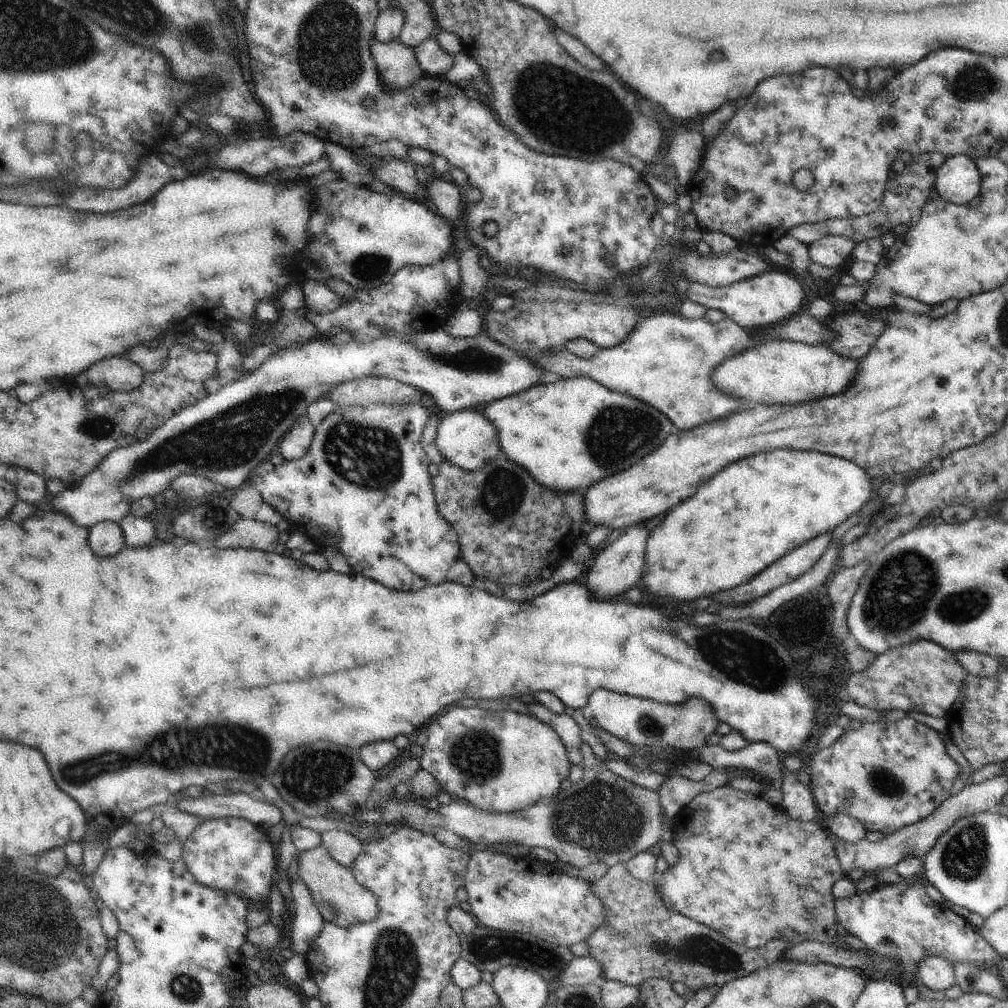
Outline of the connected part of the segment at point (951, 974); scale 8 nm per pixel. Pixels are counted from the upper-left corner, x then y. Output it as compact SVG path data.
M935 954L925 958L917 966L918 979L932 991L945 991L955 983L955 971L948 960Z

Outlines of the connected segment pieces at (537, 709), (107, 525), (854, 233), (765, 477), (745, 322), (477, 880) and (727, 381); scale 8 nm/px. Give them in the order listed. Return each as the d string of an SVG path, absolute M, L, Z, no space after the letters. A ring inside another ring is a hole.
M530 704L530 714L548 724L560 736L570 763L582 767L581 732L574 718L565 713L555 714L542 704Z
M100 522L89 528L90 548L104 556L114 556L125 547L123 528L115 522Z
M929 152L920 155L912 154L912 160L906 164L904 171L886 182L886 188L882 204L870 214L861 217L830 218L814 224L804 223L787 232L786 236L796 238L802 244L812 244L816 240L828 235L840 235L853 240L856 244L880 239L884 234L892 232L900 224L906 224L908 228L914 228L922 216L922 208L926 206L932 187L934 186L936 172L945 161L944 154Z
M788 448L748 456L738 460L738 464L732 462L708 482L704 482L694 496L678 504L652 532L646 546L644 584L654 596L668 602L692 602L712 596L718 590L722 592L746 584L783 556L820 534L833 532L852 515L860 512L872 498L870 479L862 468L850 460Z
M770 269L768 272L750 276L724 288L712 288L712 286L694 282L694 284L688 284L687 296L688 300L706 306L708 310L710 308L720 310L738 326L751 330L753 328L764 329L766 326L789 320L802 308L804 288L793 274Z
M476 848L467 865L464 887L477 925L530 934L557 946L572 947L588 941L609 916L609 909L591 886L592 883L568 876L547 863Z
M749 342L746 350L734 358L720 362L710 378L718 390L744 400L748 406L764 404L794 405L826 398L844 392L860 372L860 361L840 356L826 344L801 342Z

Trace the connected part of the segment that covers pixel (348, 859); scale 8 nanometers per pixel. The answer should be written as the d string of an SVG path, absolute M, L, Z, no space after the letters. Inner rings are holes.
M338 830L322 833L321 840L322 845L340 865L350 868L361 854L364 844L354 835Z

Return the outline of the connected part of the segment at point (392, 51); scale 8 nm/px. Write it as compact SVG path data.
M375 38L370 46L378 76L386 88L390 84L390 93L407 90L425 75L414 56L414 47L404 46L400 40L380 43Z

